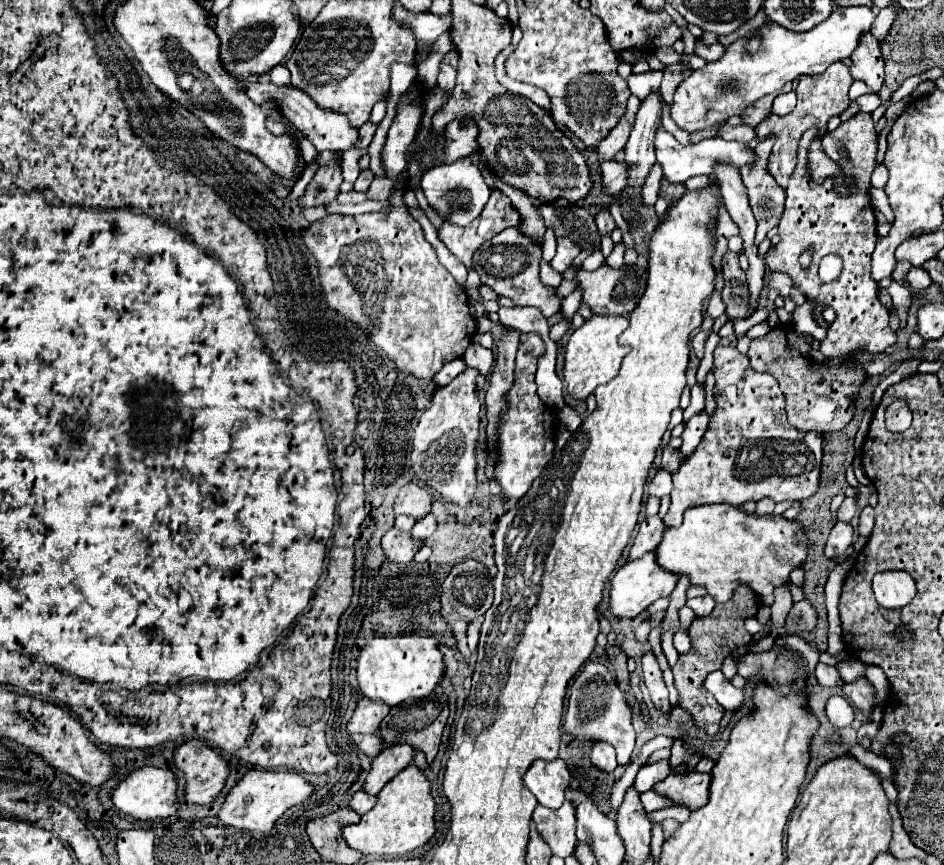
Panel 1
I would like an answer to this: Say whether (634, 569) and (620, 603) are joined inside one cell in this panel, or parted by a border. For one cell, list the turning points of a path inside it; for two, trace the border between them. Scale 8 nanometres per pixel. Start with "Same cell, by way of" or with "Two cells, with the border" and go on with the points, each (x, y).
Same cell, by way of (632, 582)

